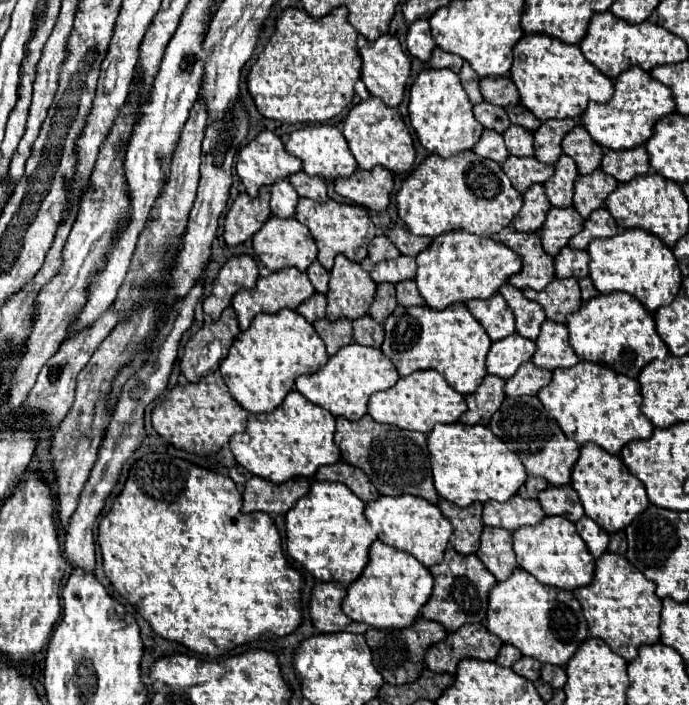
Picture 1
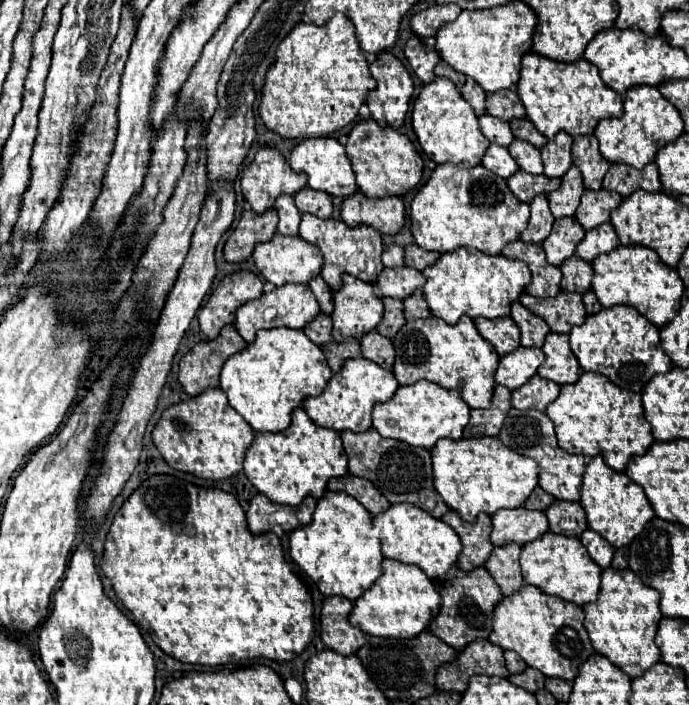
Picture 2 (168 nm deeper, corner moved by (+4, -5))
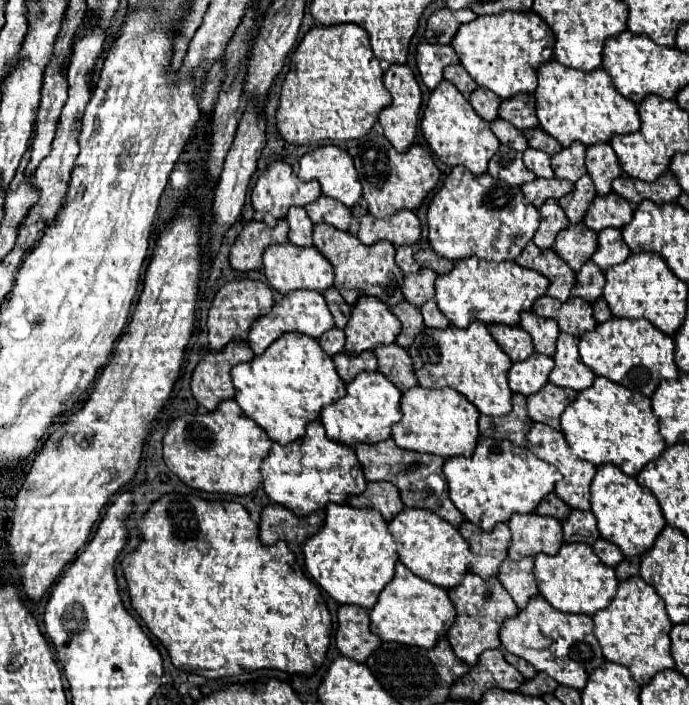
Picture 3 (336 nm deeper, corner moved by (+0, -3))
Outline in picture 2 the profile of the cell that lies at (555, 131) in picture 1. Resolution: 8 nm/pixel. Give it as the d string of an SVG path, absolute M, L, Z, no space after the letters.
M561 132L553 140L549 140L545 146L541 146L545 176L561 178L565 174L565 170L571 166L571 142L573 138Z

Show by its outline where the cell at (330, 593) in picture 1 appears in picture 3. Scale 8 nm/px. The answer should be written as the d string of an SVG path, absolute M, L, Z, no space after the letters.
M357 606L339 608L339 628L337 628L337 648L343 656L365 662L379 646L381 638L369 628L369 610Z

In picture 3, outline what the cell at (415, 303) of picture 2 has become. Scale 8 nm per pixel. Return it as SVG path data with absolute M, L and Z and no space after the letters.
M435 300L425 302L421 306L421 314L423 314L423 320L425 320L427 328L449 328L451 326L451 322L445 318L445 314L437 308Z

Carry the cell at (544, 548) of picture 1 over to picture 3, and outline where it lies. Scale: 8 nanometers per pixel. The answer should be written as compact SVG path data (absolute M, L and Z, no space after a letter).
M563 544L557 556L535 556L535 580L541 596L553 608L567 614L587 616L593 616L595 612L607 608L619 586L615 570L601 564L601 560L587 544Z

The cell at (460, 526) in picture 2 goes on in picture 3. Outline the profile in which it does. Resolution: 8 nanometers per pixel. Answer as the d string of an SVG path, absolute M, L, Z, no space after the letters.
M461 524L461 536L469 542L471 552L475 554L469 570L481 578L491 578L499 574L501 562L507 558L511 544L511 530L507 524L497 524L493 532L481 532L475 524Z

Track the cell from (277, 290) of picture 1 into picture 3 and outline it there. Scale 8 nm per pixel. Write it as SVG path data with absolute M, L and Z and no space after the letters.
M291 292L289 296L283 296L281 302L277 302L273 306L273 310L267 316L261 316L261 320L257 320L249 332L249 346L251 350L259 356L263 354L277 338L281 338L285 332L301 332L309 338L321 338L327 330L335 328L335 320L325 304L325 298L317 292Z

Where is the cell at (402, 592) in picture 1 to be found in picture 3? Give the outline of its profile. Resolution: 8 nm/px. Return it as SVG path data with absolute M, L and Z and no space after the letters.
M397 562L393 580L379 594L379 600L369 614L371 614L371 630L377 632L381 640L419 648L433 648L437 640L443 638L447 630L453 626L457 616L455 606L447 596L447 590L429 584L427 580L421 580L401 562Z

